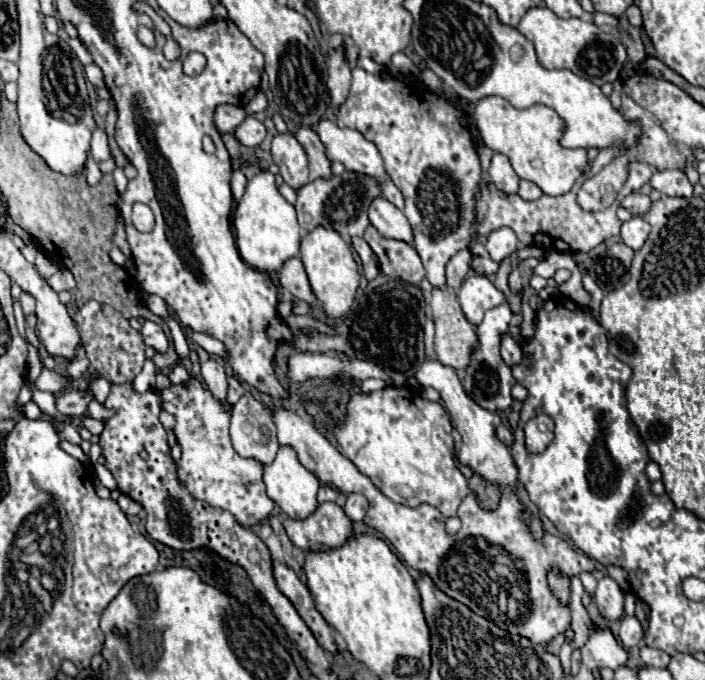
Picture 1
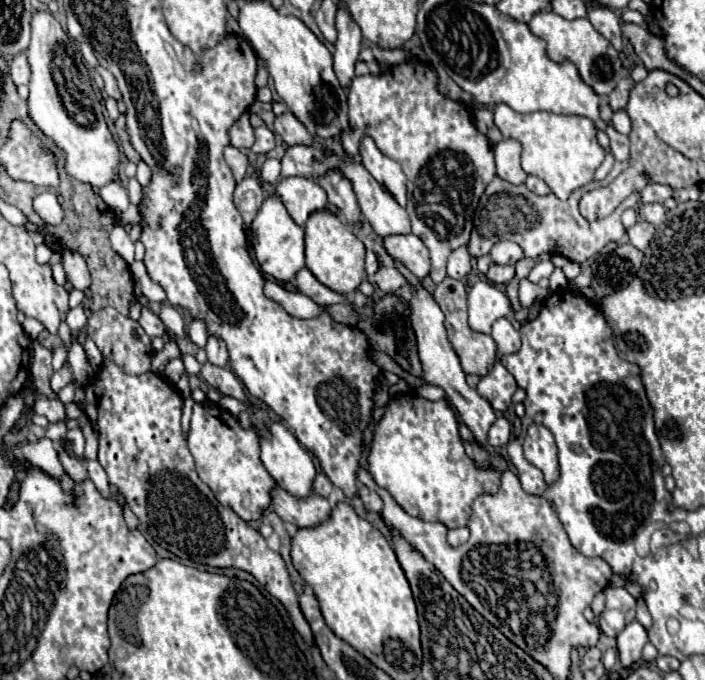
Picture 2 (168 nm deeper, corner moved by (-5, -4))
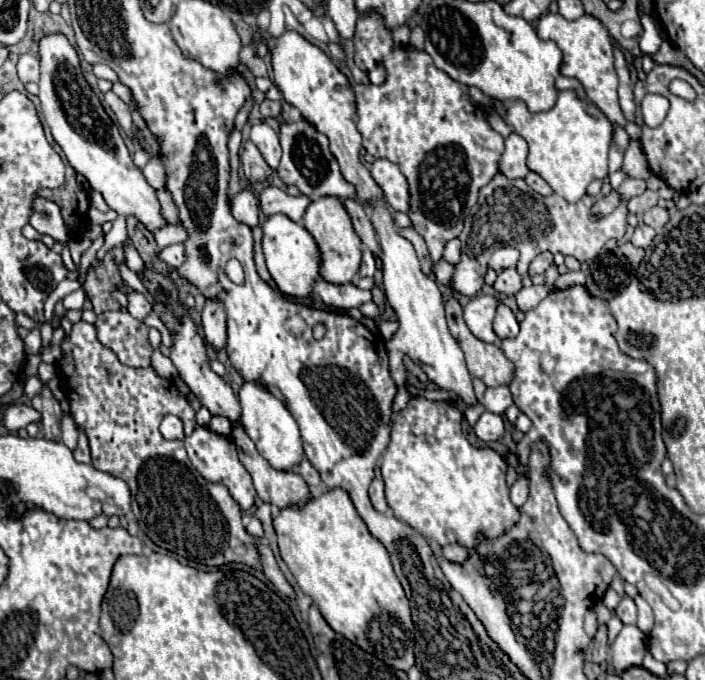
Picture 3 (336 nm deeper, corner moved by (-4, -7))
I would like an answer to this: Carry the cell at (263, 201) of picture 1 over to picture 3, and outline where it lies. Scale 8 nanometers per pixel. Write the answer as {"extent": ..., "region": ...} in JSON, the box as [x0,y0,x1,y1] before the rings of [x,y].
{"extent":[263,215,321,297],"region":[[[271,215],[263,225],[263,251],[269,273],[277,287],[291,297],[309,297],[315,279],[319,279],[321,253],[313,235],[301,225],[291,221],[287,215]]]}

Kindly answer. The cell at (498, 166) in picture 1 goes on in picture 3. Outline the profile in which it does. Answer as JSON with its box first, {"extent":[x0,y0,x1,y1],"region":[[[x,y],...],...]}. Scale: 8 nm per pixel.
{"extent":[499,133,529,179],"region":[[[511,133],[505,139],[505,153],[499,161],[499,171],[505,173],[507,179],[525,177],[529,173],[525,159],[527,159],[527,141],[521,135]]]}

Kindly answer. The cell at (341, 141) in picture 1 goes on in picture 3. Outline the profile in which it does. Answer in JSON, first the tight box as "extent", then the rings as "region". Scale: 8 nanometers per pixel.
{"extent":[371,159,409,211],"region":[[[377,159],[371,165],[371,177],[379,183],[387,197],[387,203],[395,211],[409,211],[409,185],[395,163],[391,163],[389,159]]]}

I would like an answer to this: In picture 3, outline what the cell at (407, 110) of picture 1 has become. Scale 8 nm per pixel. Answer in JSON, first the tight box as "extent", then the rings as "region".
{"extent":[355,11,503,263],"region":[[[377,11],[359,13],[355,35],[355,65],[363,71],[370,71],[375,65],[383,65],[387,71],[387,79],[383,85],[355,85],[357,95],[357,129],[361,133],[363,145],[367,153],[375,157],[387,157],[409,181],[411,193],[411,209],[409,217],[413,221],[415,231],[425,239],[431,259],[437,263],[443,257],[443,247],[447,241],[459,237],[463,229],[465,213],[475,205],[477,193],[483,185],[487,185],[493,175],[499,171],[499,159],[503,155],[503,137],[491,129],[485,119],[481,107],[477,107],[469,97],[469,87],[453,81],[449,75],[439,71],[433,65],[433,59],[415,49],[413,45],[397,47],[393,43],[391,31],[385,27],[383,17]]]}

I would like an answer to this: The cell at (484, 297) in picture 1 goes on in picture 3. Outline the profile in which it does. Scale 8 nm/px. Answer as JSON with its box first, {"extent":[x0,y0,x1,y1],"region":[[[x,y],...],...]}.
{"extent":[463,295,499,343],"region":[[[475,295],[463,307],[463,319],[465,319],[467,327],[471,329],[471,333],[477,339],[481,339],[485,343],[497,343],[499,341],[499,337],[495,335],[495,331],[491,327],[497,305],[499,305],[499,301],[491,295]]]}

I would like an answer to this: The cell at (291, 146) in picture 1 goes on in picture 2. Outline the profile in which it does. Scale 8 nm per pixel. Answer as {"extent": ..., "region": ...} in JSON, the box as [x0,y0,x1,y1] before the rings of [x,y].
{"extent":[274,112,314,146],"region":[[[290,112],[278,116],[274,122],[274,128],[286,146],[296,146],[296,144],[312,146],[314,144],[312,136],[306,132],[306,128]]]}

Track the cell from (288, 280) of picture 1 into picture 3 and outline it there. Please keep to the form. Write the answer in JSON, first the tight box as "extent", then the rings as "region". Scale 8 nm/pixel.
{"extent":[313,279,371,309],"region":[[[319,279],[313,285],[313,297],[321,299],[325,305],[331,305],[331,307],[353,309],[353,307],[361,307],[363,303],[371,301],[371,291],[363,291],[355,287],[353,283],[335,285],[325,279]]]}

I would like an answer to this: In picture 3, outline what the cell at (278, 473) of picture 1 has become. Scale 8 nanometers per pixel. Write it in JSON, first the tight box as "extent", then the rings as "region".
{"extent":[239,381,305,471],"region":[[[245,381],[239,387],[239,401],[241,401],[241,425],[253,439],[257,451],[275,469],[281,469],[281,471],[295,469],[299,461],[305,457],[305,453],[301,447],[299,427],[293,415],[285,409],[285,405],[271,391],[267,391],[259,381]]]}

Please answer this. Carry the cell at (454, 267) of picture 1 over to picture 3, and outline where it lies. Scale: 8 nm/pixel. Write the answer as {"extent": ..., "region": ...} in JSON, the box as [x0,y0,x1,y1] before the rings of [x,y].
{"extent":[443,239,461,265],"region":[[[451,239],[451,241],[447,243],[447,247],[445,247],[445,251],[443,251],[443,257],[445,257],[451,265],[455,265],[455,263],[459,261],[459,257],[461,257],[461,243],[459,243],[459,239]]]}

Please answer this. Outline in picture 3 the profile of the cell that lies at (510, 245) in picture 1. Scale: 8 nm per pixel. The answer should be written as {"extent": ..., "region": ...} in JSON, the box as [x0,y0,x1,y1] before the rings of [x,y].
{"extent":[489,247,519,273],"region":[[[501,247],[497,251],[493,251],[491,259],[489,259],[489,267],[495,269],[497,273],[507,269],[507,267],[515,267],[519,261],[519,251],[513,247]]]}

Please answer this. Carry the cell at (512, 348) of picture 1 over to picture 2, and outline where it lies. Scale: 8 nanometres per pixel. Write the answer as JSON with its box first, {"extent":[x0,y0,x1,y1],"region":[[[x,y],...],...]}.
{"extent":[492,318,520,356],"region":[[[500,318],[500,320],[494,322],[492,338],[494,338],[496,346],[498,346],[500,356],[516,354],[520,350],[520,332],[506,318]]]}

